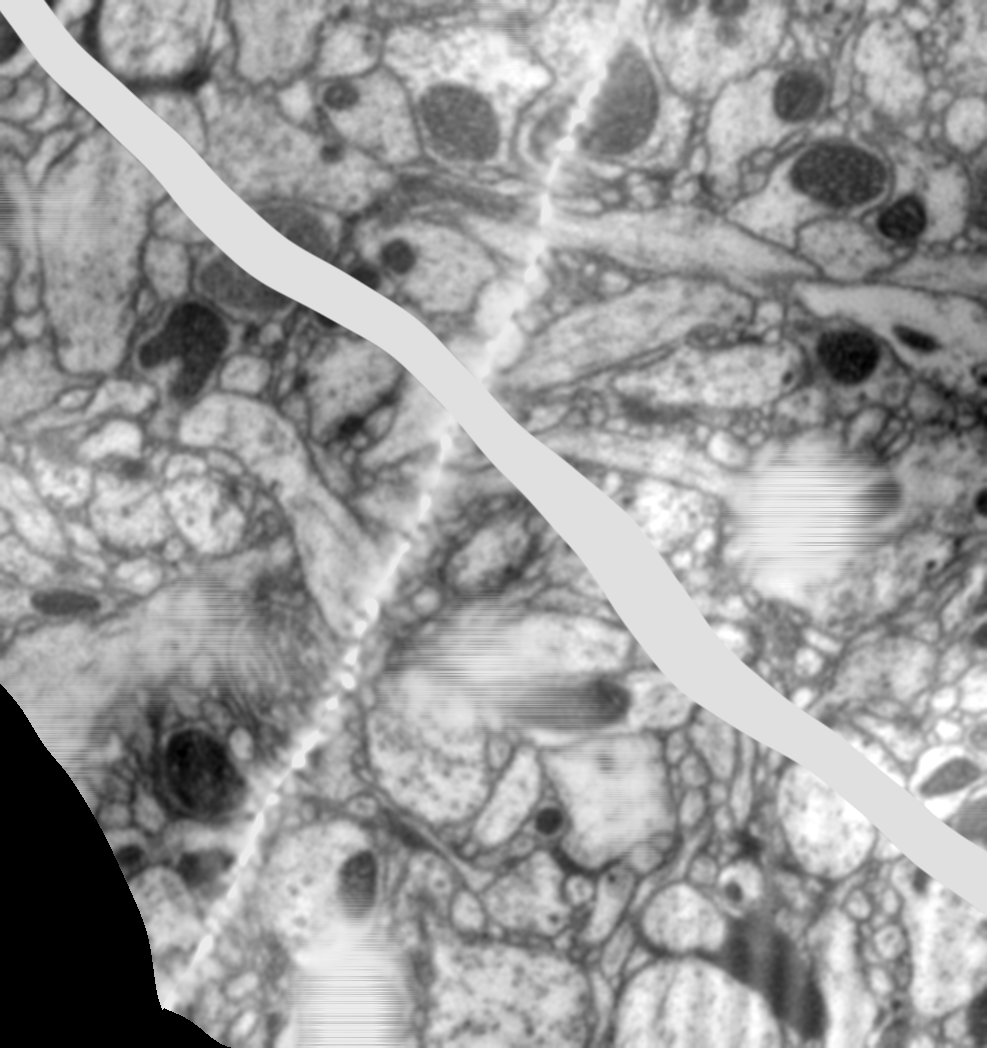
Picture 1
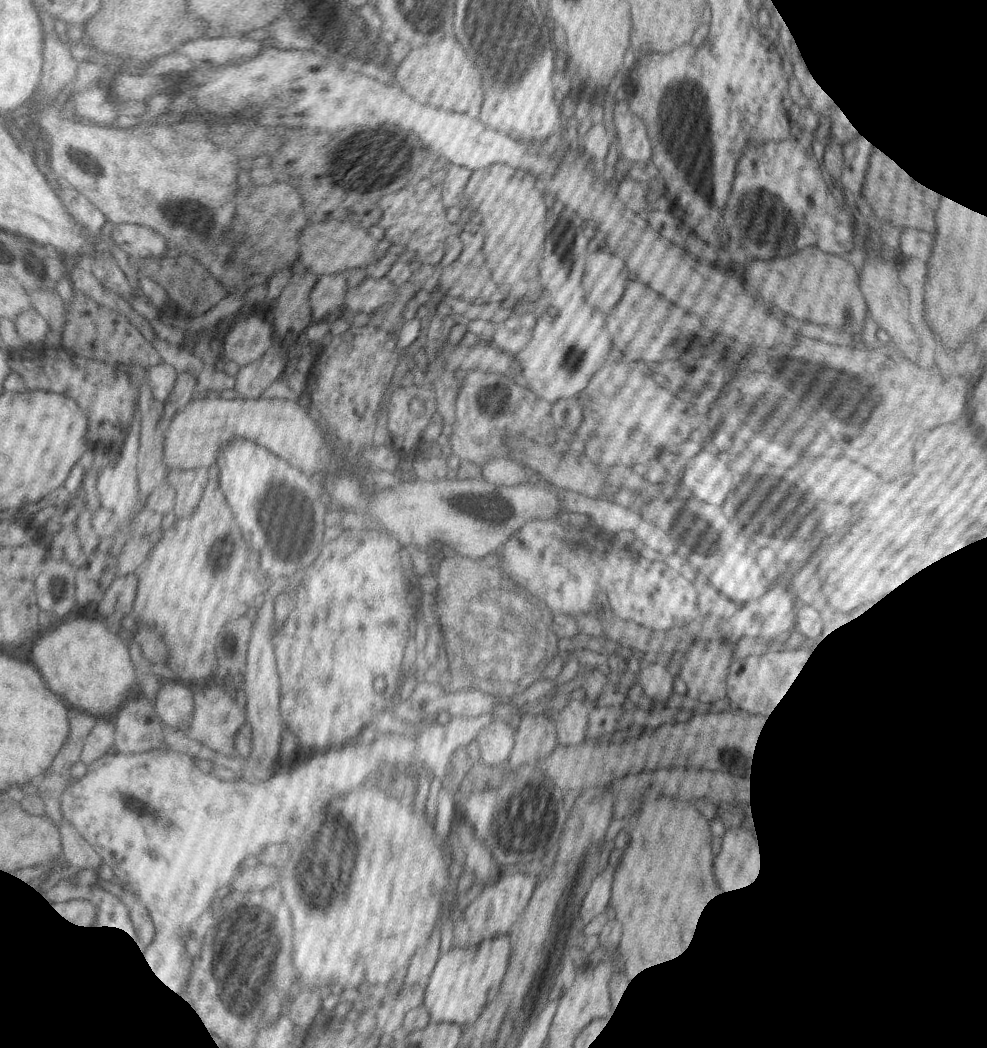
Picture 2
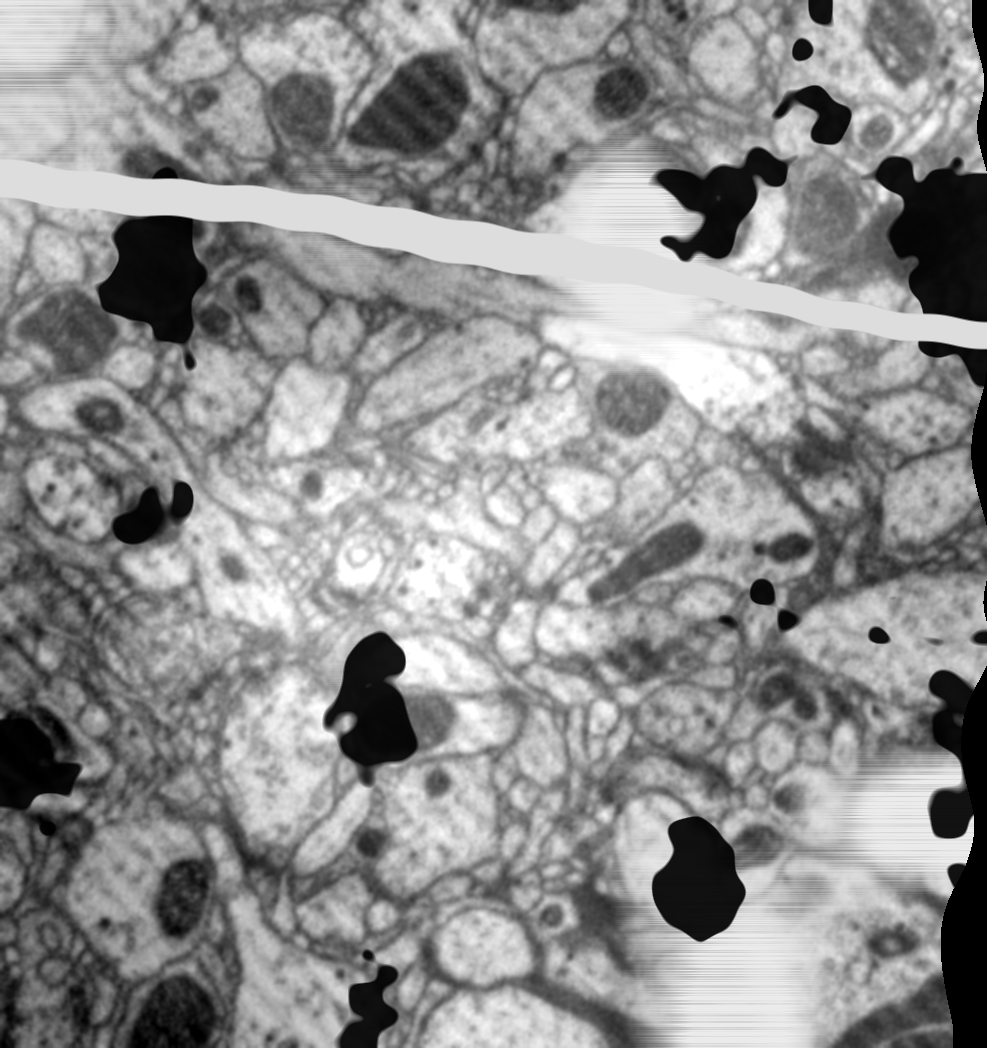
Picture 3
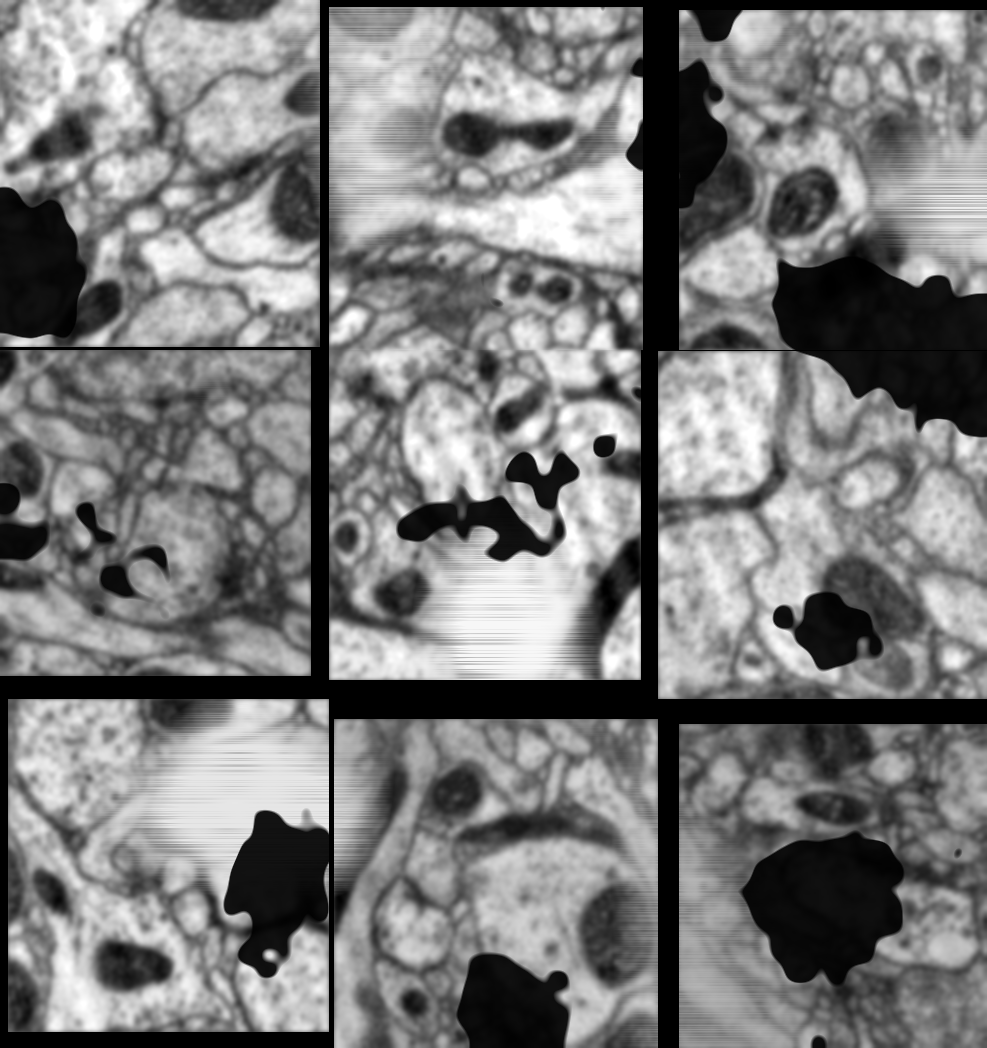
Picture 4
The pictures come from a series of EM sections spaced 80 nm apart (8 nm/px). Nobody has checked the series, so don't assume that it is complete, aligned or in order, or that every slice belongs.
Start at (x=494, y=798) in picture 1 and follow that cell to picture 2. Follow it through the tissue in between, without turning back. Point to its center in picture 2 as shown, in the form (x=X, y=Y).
(x=264, y=717)

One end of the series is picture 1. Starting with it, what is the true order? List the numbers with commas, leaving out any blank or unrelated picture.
1, 3, 2, 4

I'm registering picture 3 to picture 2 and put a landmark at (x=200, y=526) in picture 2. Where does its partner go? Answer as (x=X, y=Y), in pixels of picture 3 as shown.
(x=467, y=790)

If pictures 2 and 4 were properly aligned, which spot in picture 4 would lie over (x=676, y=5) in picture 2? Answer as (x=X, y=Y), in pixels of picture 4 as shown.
(x=178, y=37)

